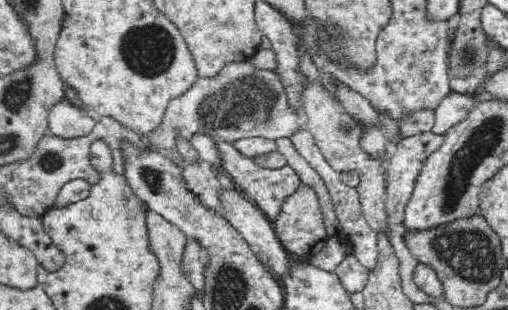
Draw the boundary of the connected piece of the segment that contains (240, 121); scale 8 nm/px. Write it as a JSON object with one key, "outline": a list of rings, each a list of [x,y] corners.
{"outline":[[[249,60],[234,61],[225,64],[214,76],[198,77],[184,94],[173,98],[162,116],[162,124],[152,132],[142,134],[140,141],[146,147],[158,147],[158,152],[183,166],[186,162],[179,156],[175,143],[178,137],[190,140],[193,134],[200,133],[226,142],[250,136],[290,140],[292,134],[301,128],[299,111],[302,110],[296,111],[288,103],[286,89],[276,71],[257,69]]]}

